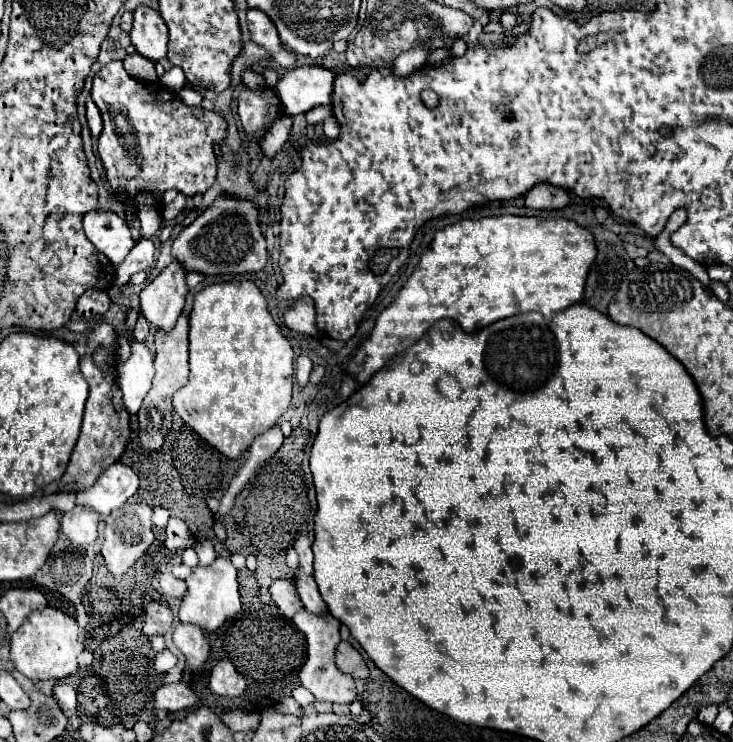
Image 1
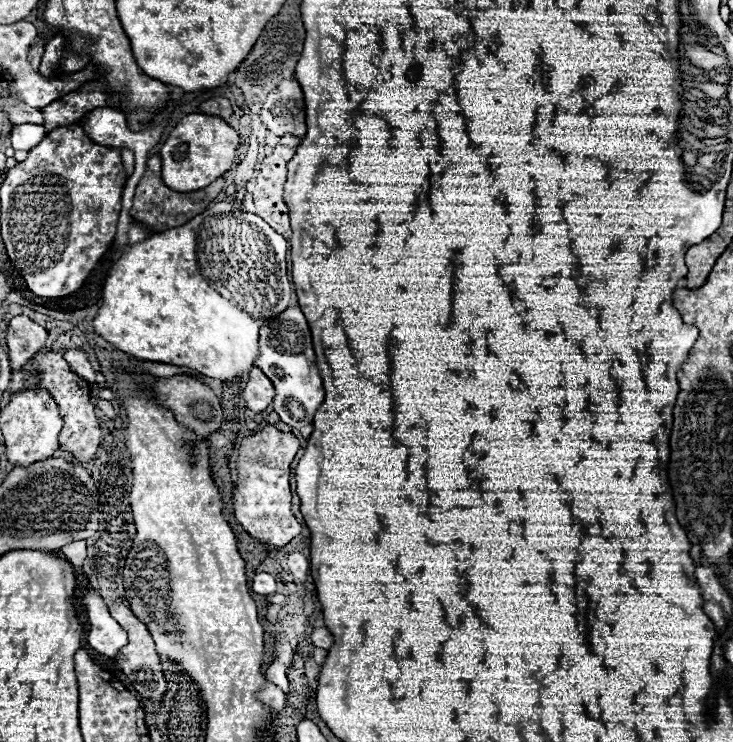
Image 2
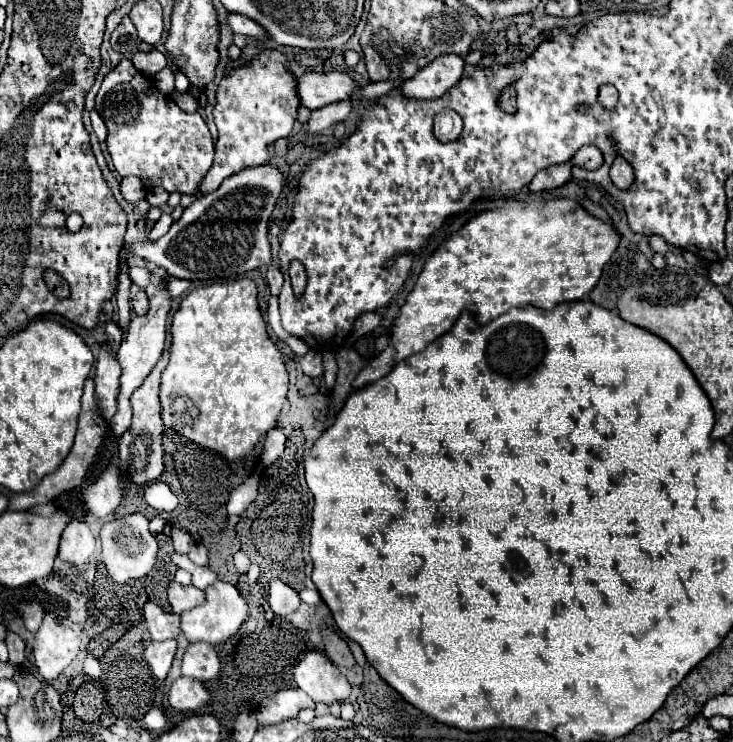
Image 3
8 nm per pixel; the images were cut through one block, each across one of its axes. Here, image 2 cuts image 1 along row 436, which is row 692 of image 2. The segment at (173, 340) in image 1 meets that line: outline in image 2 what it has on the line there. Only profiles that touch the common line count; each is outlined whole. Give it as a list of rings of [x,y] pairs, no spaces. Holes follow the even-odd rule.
[[[118,598],[116,602],[112,602],[110,606],[110,614],[116,618],[116,622],[128,632],[130,636],[130,642],[124,646],[124,650],[120,650],[120,654],[116,656],[116,664],[120,666],[120,670],[126,674],[126,678],[132,682],[132,686],[136,688],[136,692],[140,692],[140,696],[144,698],[150,698],[150,700],[156,700],[160,702],[162,694],[166,692],[166,680],[164,680],[164,674],[162,674],[162,668],[160,668],[160,656],[156,654],[156,648],[154,648],[154,642],[152,642],[152,636],[148,632],[148,628],[132,614],[132,608],[130,608],[130,602],[126,598]]]

